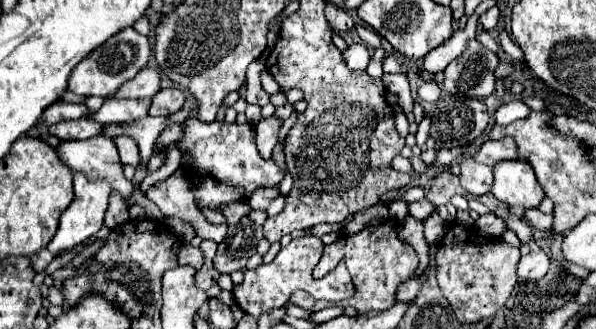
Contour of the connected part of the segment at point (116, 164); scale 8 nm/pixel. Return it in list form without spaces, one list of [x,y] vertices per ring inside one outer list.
[[[98,135],[82,141],[78,139],[60,141],[56,151],[72,171],[82,171],[90,179],[98,177],[108,179],[112,189],[120,191],[124,199],[132,195],[132,183],[126,181],[122,173],[118,149],[110,137]]]

